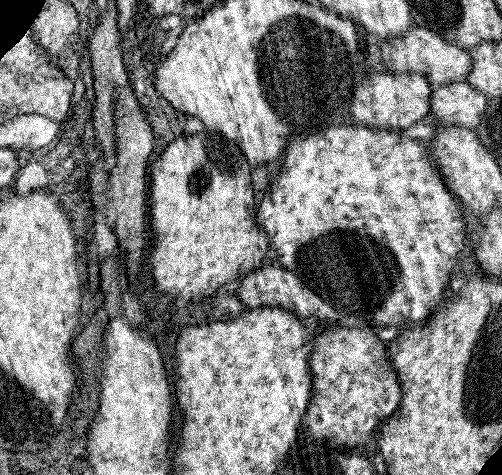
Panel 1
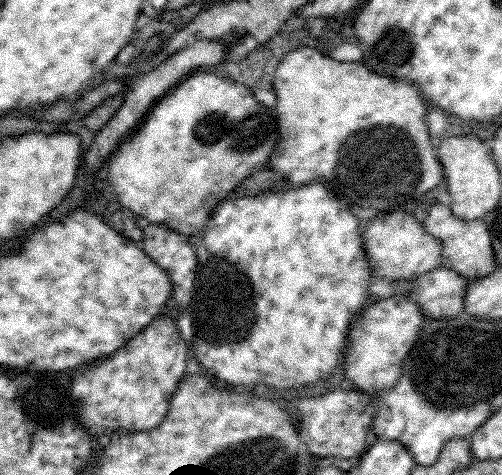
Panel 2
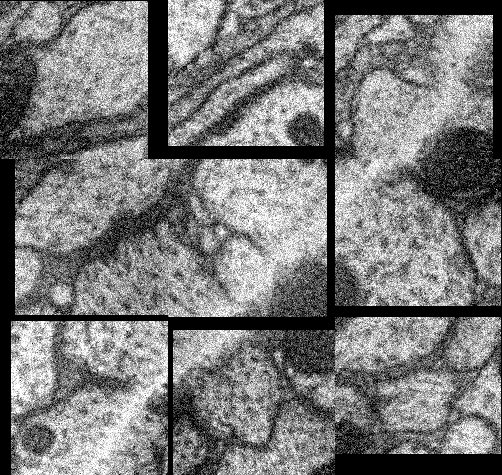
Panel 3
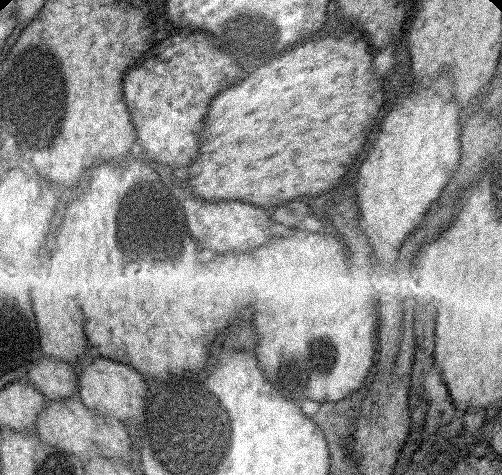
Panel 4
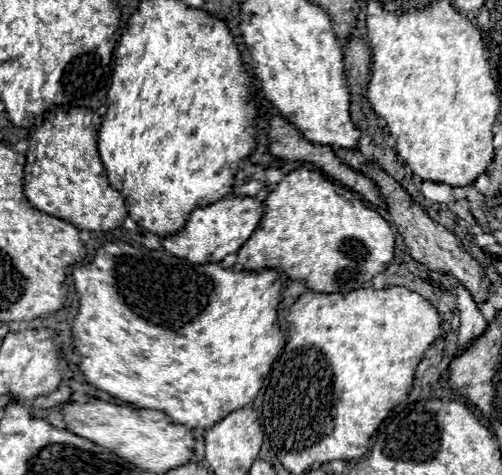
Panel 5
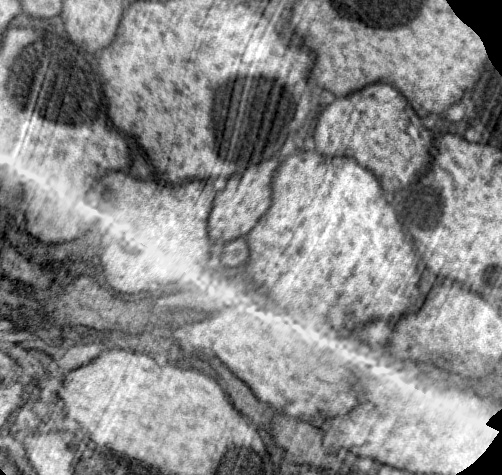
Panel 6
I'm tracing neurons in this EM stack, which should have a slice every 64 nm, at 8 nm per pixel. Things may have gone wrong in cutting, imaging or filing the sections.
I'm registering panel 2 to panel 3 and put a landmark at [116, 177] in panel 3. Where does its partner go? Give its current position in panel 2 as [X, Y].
[29, 168]

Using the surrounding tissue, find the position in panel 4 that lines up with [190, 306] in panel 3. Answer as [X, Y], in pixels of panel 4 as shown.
[257, 163]

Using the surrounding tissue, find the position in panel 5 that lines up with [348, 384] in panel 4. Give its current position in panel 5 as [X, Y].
[386, 243]

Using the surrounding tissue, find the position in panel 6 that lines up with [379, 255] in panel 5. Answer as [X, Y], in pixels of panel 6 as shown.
[113, 251]

